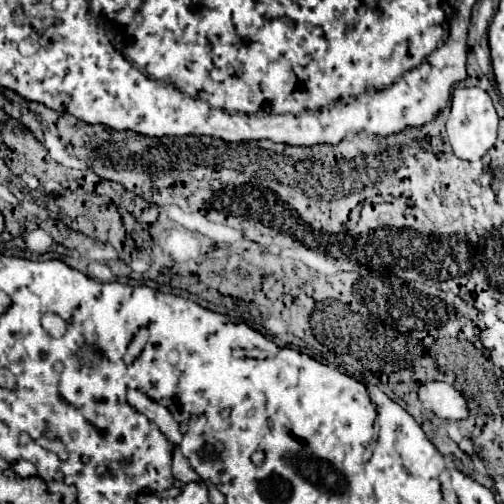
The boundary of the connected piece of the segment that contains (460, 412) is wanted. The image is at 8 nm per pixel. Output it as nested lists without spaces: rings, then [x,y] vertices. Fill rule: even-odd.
[[[430,381],[418,387],[418,399],[440,419],[468,419],[470,409],[466,397],[450,383]]]

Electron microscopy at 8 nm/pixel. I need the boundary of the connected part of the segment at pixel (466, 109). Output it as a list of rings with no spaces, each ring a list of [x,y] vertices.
[[[478,87],[454,89],[446,131],[448,131],[448,137],[450,137],[450,143],[452,143],[456,157],[466,159],[466,161],[482,159],[486,155],[486,151],[494,145],[496,131],[498,131],[498,115],[496,115],[496,109],[494,109],[488,93]]]

